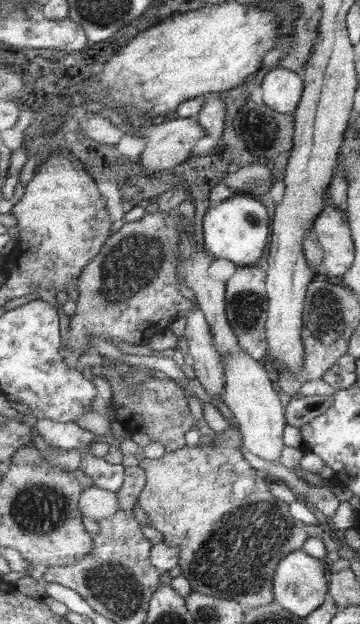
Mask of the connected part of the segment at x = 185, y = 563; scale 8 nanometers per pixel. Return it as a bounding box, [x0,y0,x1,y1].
[139,426,331,607]

